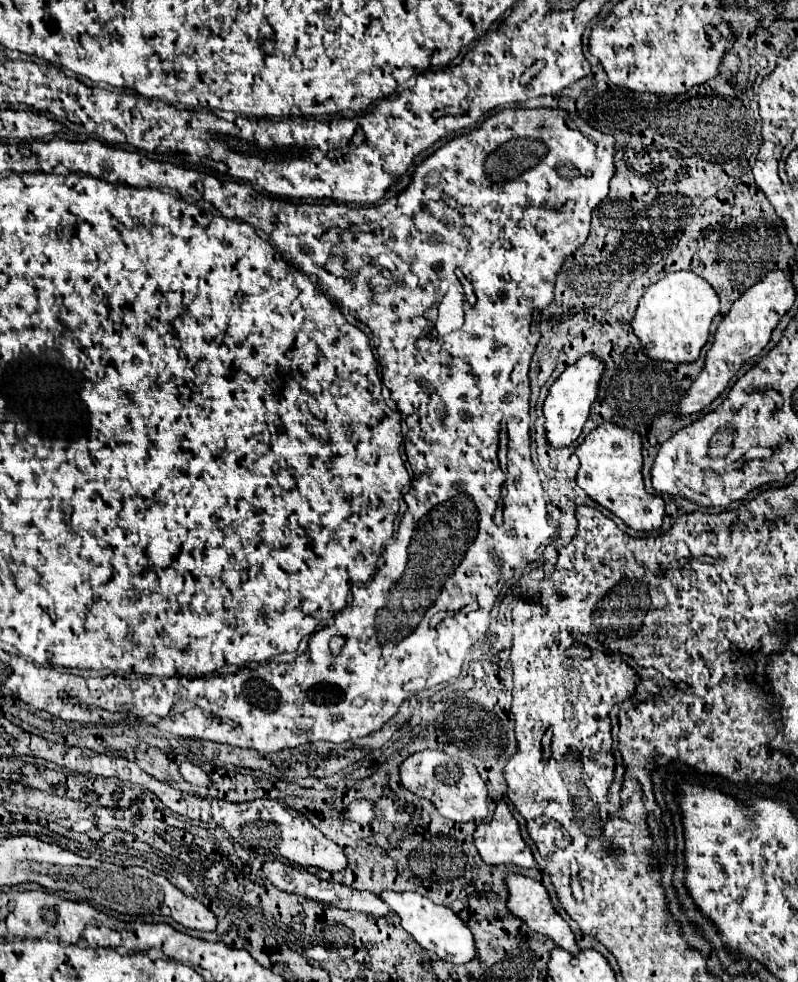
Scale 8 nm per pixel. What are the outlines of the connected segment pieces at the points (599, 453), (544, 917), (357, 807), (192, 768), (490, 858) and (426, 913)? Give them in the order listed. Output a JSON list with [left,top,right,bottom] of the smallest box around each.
[[576,423,664,531],[504,873,580,955],[342,801,376,825],[180,763,210,785],[474,801,534,867],[380,891,476,965]]

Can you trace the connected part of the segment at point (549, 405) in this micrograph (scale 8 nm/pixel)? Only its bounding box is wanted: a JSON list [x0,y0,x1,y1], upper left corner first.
[544,355,602,449]

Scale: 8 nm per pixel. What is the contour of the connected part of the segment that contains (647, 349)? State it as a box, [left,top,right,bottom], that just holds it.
[630,271,720,363]

